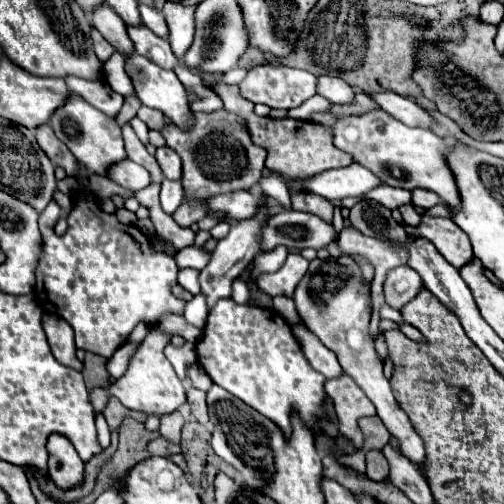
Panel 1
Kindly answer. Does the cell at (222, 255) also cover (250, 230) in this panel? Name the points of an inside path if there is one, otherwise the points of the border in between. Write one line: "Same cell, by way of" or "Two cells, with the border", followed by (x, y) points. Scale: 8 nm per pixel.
Same cell, by way of (232, 238)

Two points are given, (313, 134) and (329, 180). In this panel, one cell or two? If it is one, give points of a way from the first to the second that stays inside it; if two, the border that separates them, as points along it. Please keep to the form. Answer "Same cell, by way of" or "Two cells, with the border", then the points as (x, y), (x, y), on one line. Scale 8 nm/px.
Two cells, with the border (293, 186), (297, 180), (306, 180), (309, 179), (309, 176), (319, 175), (330, 169), (347, 167), (353, 162)

